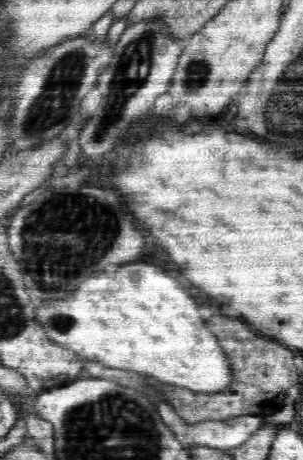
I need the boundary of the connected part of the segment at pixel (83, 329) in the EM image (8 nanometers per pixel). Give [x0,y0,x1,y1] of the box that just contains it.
[35,263,233,394]

